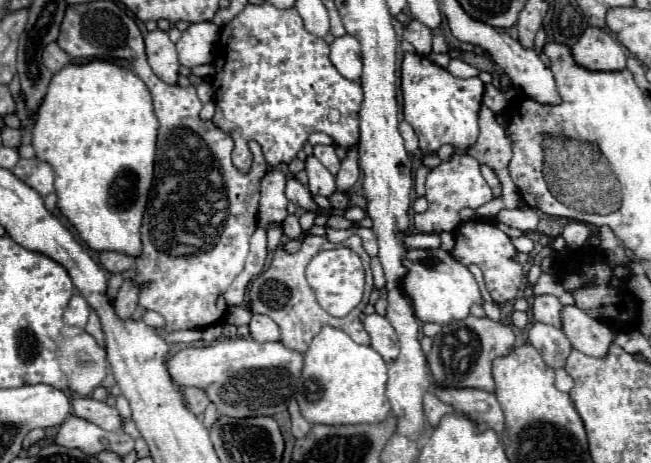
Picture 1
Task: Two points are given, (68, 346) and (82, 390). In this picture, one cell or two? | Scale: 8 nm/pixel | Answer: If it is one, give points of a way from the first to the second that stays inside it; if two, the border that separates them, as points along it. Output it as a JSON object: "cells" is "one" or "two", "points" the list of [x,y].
{"cells":"one","points":[[74,368]]}

